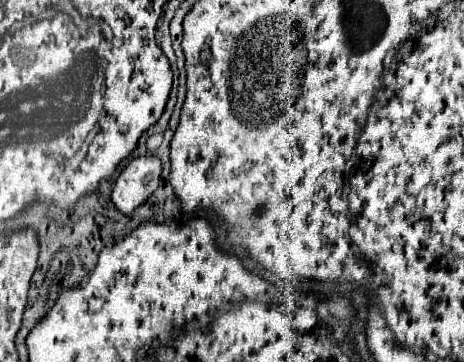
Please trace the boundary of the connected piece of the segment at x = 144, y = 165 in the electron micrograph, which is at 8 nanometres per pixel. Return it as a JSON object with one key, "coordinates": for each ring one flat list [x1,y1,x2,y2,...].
{"coordinates":[[144,154,128,162,112,186,112,202,120,212,132,212,158,188,162,162,158,156]]}

